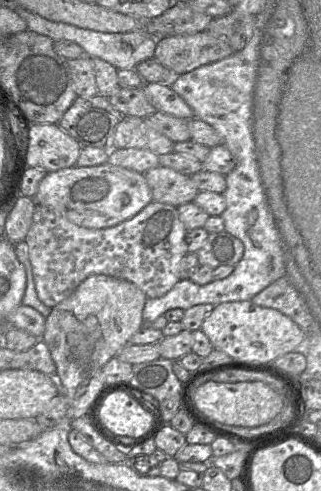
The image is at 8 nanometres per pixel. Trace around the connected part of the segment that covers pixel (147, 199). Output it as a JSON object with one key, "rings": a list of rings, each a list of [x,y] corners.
{"rings":[[[108,162],[97,166],[74,165],[48,172],[39,183],[34,200],[72,223],[89,229],[117,225],[135,216],[153,201],[151,189],[143,173]]]}

